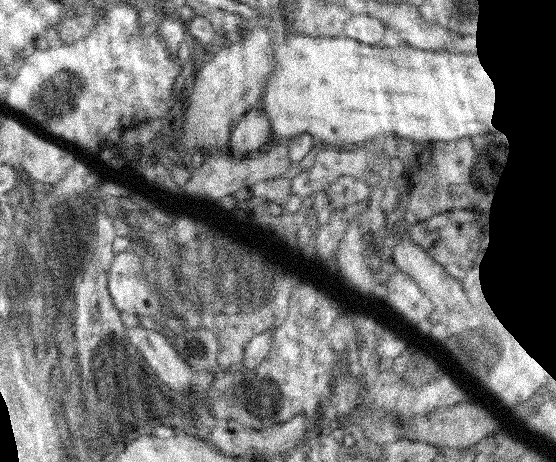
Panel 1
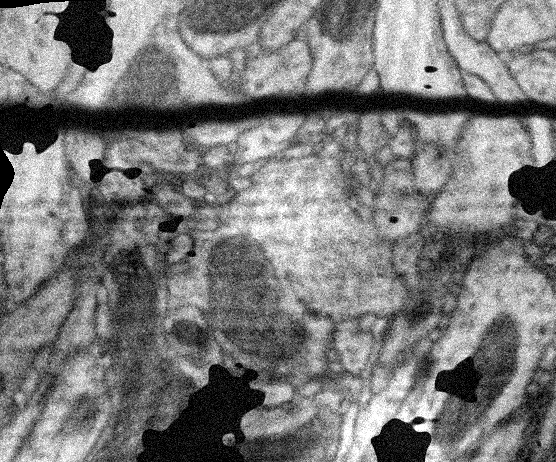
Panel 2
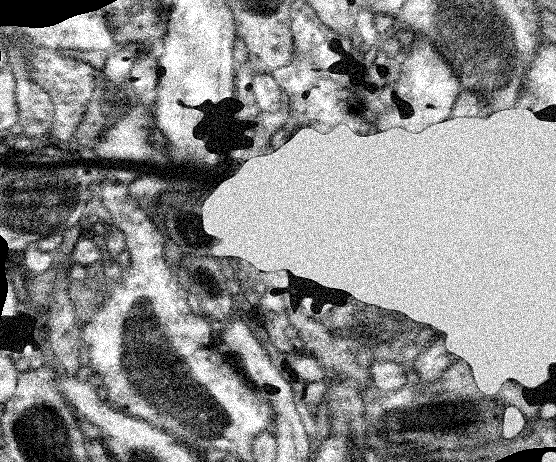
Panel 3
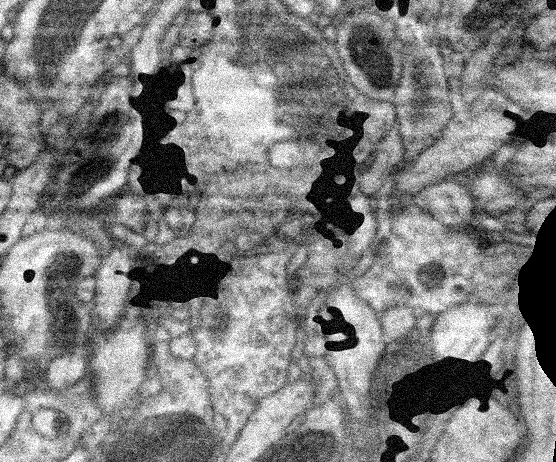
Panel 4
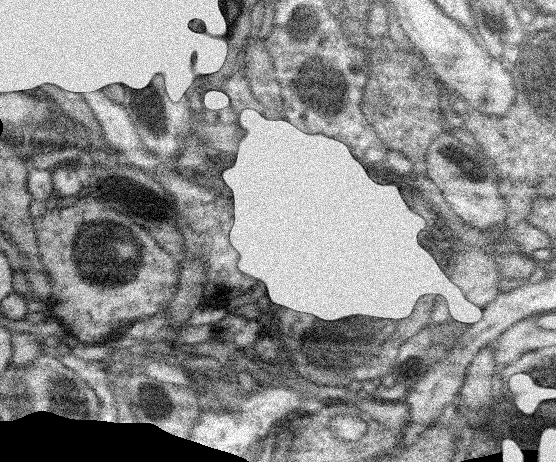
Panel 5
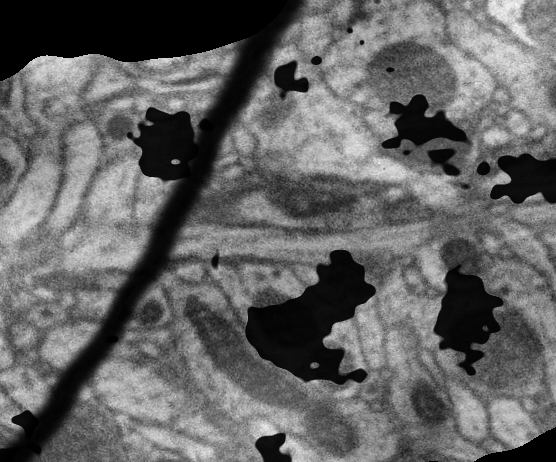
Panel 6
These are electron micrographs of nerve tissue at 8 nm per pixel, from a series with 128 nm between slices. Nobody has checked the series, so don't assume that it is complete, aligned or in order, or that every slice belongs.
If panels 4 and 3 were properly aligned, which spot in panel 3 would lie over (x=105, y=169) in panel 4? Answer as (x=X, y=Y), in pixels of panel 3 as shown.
(x=194, y=221)

